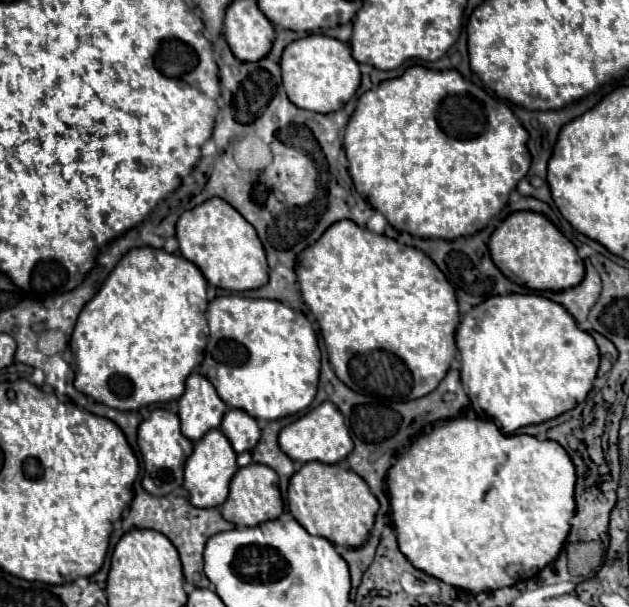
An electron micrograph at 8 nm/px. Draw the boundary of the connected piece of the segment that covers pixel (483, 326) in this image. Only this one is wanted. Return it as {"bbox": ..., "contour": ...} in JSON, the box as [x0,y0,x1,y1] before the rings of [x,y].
{"bbox":[455,294,600,434],"contour":[[[506,294],[486,298],[480,306],[474,306],[462,316],[455,339],[462,384],[468,388],[472,406],[482,408],[506,434],[528,424],[556,418],[578,402],[584,402],[592,390],[600,364],[600,352],[594,338],[578,328],[576,320],[568,310],[564,310],[564,306],[540,294]]]}

